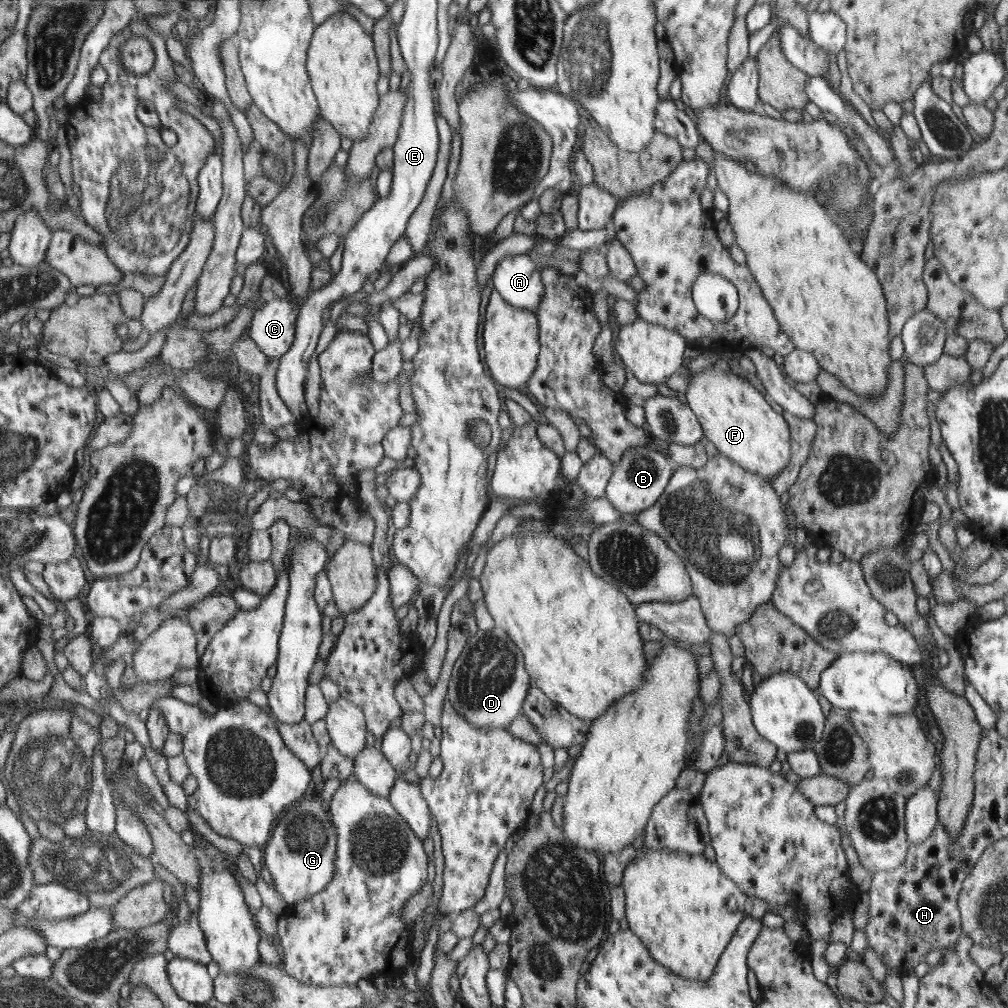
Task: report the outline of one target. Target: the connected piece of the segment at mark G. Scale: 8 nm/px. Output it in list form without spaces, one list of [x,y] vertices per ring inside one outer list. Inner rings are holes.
[[[311,792],[291,805],[275,823],[271,838],[262,850],[262,862],[272,875],[275,889],[288,905],[296,905],[320,894],[335,876],[338,836],[326,814],[326,806],[316,797]]]

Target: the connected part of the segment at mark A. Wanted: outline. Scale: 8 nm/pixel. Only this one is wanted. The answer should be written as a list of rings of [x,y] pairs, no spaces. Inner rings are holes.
[[[506,255],[495,270],[492,286],[500,296],[514,307],[535,312],[544,299],[544,286],[540,280],[540,268],[530,259],[530,255]]]

